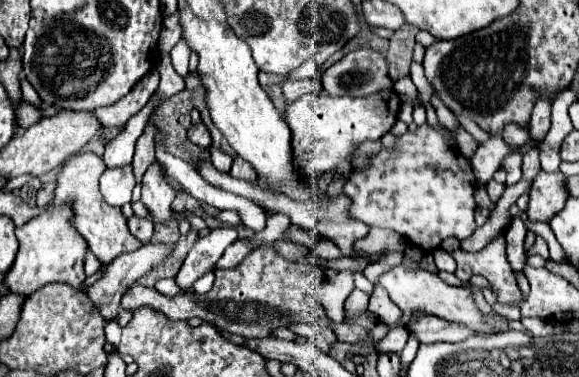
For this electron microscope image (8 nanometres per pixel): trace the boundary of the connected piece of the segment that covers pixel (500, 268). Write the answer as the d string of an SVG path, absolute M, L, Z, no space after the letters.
M504 235L494 237L482 251L478 253L466 253L462 249L454 251L452 257L458 263L456 276L462 282L467 282L474 275L484 275L488 283L492 285L492 291L496 295L496 303L500 305L524 305L524 295L520 287L516 285L516 279L512 275L512 267L506 259L506 241Z

